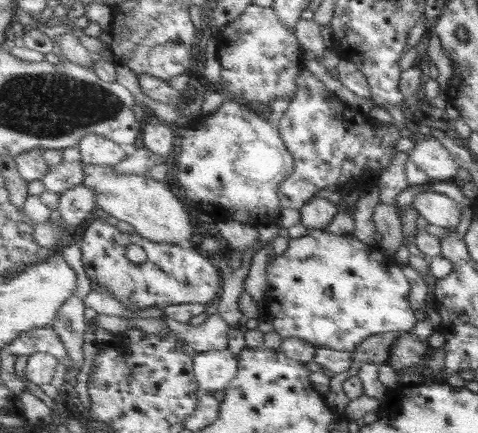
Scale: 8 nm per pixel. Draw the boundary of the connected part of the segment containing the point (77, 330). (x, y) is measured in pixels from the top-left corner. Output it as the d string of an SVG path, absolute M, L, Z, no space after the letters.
M72 296L72 300L68 300L68 304L62 306L62 311L60 316L54 321L53 327L60 333L62 340L68 347L71 354L71 359L75 364L75 370L72 370L71 378L72 383L75 385L76 381L73 380L73 376L77 376L81 368L84 368L86 364L86 354L84 354L84 342L86 342L86 328L88 328L89 320L86 318L86 308L85 300L80 298L80 296Z

